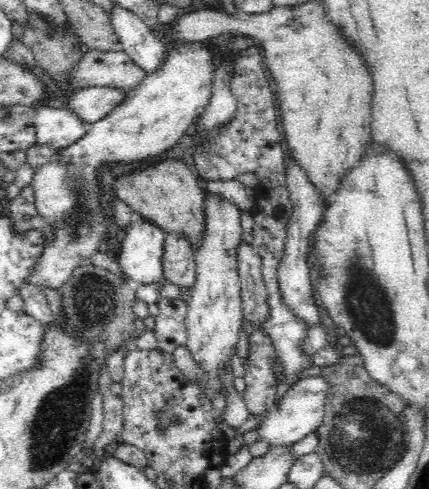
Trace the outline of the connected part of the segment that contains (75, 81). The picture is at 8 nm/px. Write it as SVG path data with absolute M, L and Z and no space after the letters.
M90 49L70 74L69 88L77 91L89 87L122 89L130 93L144 79L145 72L124 52Z

